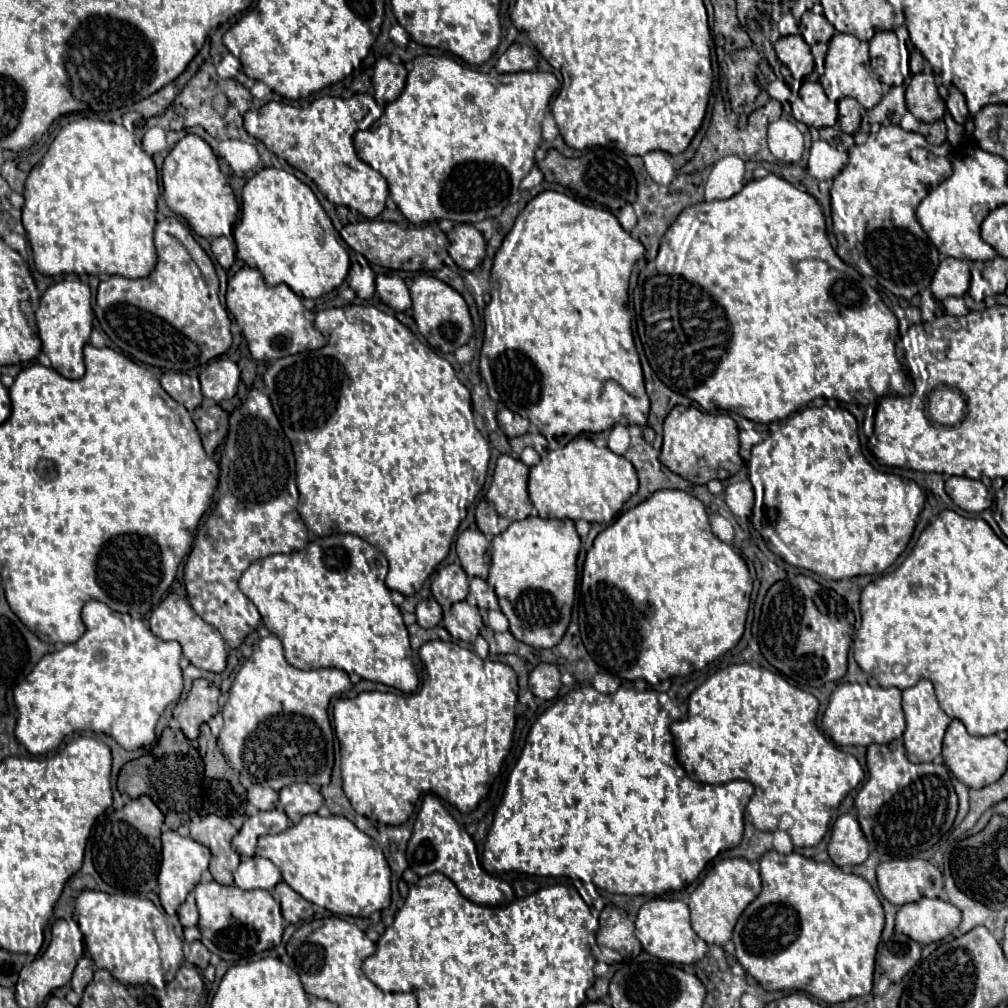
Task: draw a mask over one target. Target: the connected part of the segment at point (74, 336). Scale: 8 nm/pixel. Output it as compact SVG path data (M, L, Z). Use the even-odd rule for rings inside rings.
M62 280L44 292L40 300L40 308L36 310L36 324L42 338L42 352L50 358L52 368L64 378L82 378L84 360L82 348L92 332L92 304L90 304L90 288L80 280Z

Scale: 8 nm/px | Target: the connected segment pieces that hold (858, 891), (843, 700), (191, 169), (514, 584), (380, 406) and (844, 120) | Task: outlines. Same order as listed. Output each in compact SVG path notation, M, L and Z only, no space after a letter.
M774 850L766 852L760 858L760 878L762 878L762 892L742 912L742 916L736 922L734 936L732 936L732 942L736 946L736 960L742 964L746 974L750 974L768 992L774 992L774 990L800 990L800 992L806 992L806 994L810 994L810 996L814 996L814 998L818 998L818 1000L822 1000L826 1004L838 1004L838 1002L844 1002L844 1000L848 1000L852 996L866 996L866 994L870 994L876 946L880 942L880 934L882 934L882 928L884 928L884 910L882 910L882 904L880 904L876 892L872 890L872 886L862 876L844 874L834 864L816 862L812 858L804 858L804 856L796 854L796 852L792 852L792 854L778 854Z
M840 683L832 692L830 704L822 718L822 730L840 746L888 744L902 738L906 722L902 712L902 692L898 688L880 688L859 683Z
M186 134L166 156L162 166L162 184L164 184L164 200L168 208L182 218L186 218L188 226L204 238L226 236L232 238L232 230L238 216L238 202L228 186L226 176L218 168L218 158L212 152L210 144L206 144L196 134Z
M528 516L524 520L512 522L502 534L492 538L490 544L490 576L488 584L494 586L494 592L500 602L500 610L510 620L510 632L516 640L534 646L534 648L554 648L572 616L572 604L576 594L576 582L578 582L578 552L580 552L580 536L576 532L576 526L572 520L544 520L538 516Z
M348 304L344 307L333 307L322 310L316 314L315 327L328 337L328 344L324 348L302 352L296 356L286 356L276 360L268 366L264 374L264 392L272 400L274 412L292 444L294 456L296 456L296 482L300 492L298 512L306 526L322 536L324 532L336 530L336 532L348 532L364 538L374 548L378 548L390 564L390 572L386 576L386 586L390 590L396 590L404 596L416 594L426 578L434 572L434 568L448 556L450 547L456 538L458 527L467 515L467 509L460 506L460 498L474 498L482 490L486 472L488 472L488 460L490 460L490 446L488 440L478 432L474 426L472 406L470 406L470 392L460 380L456 378L454 368L448 360L438 356L430 346L422 344L416 334L412 334L398 318L380 312L374 306Z
M842 98L838 102L838 118L842 132L856 134L860 128L860 104L854 98Z

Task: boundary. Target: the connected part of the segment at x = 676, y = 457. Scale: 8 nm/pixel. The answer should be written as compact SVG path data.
M676 406L664 420L664 444L660 462L674 474L694 484L708 484L710 480L728 480L742 468L738 454L738 426L728 414L708 414L694 406Z

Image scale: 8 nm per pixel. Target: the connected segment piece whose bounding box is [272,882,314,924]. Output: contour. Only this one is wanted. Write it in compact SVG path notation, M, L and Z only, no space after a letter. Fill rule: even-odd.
M286 882L276 884L272 896L282 906L282 916L286 922L298 924L298 922L310 922L312 920L312 916L314 916L312 904L308 900L304 900L298 892L294 892Z

